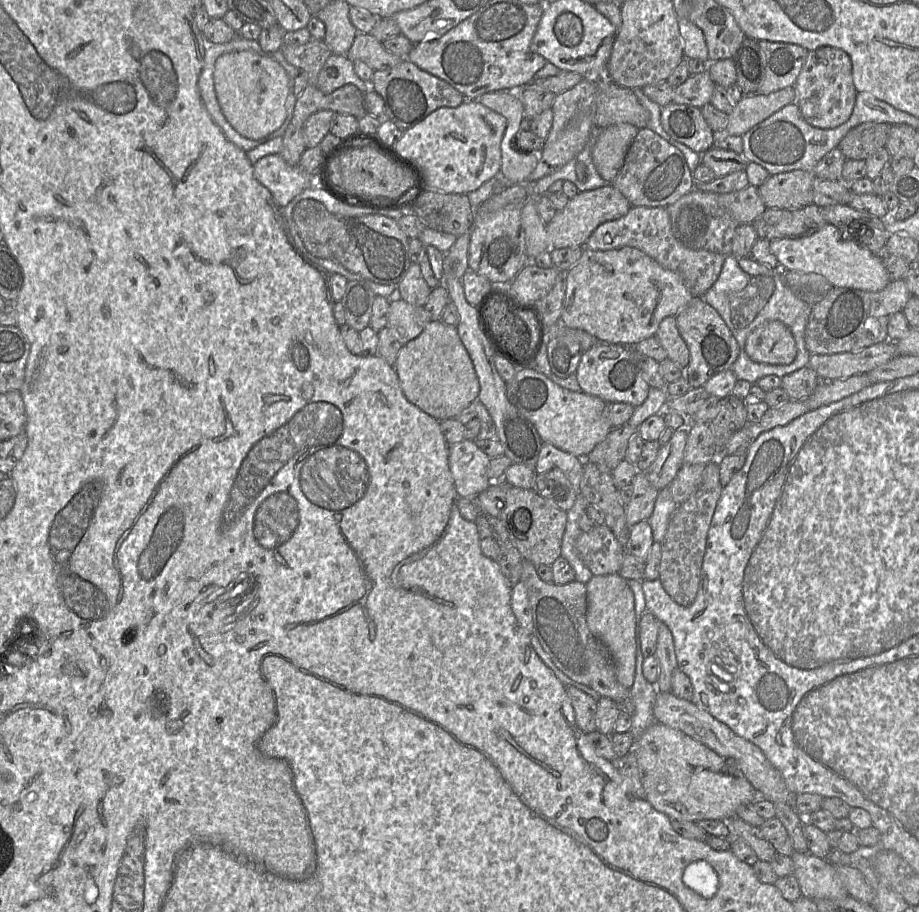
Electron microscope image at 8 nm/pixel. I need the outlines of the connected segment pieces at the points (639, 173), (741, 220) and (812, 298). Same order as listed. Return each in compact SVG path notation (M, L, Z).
M649 128L639 129L612 184L631 206L668 207L695 188L683 153Z
M748 185L742 190L721 194L722 204L738 224L751 224L767 207L761 199L758 187Z
M783 270L783 277L791 291L812 307L833 288L824 276L816 273Z

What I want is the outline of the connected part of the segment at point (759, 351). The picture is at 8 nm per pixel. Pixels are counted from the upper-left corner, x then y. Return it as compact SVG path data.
M778 320L755 329L746 339L745 351L752 361L770 365L788 365L797 356L791 329Z

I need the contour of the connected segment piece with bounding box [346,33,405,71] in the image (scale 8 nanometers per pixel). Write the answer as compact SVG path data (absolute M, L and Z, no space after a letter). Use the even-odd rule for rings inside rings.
M357 33L346 56L366 63L374 71L392 68L405 59L386 50L370 33Z

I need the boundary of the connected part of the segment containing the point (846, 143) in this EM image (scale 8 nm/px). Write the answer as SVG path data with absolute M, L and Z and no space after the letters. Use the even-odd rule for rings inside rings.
M861 123L846 133L838 148L848 160L865 160L885 147L890 128L889 123Z

